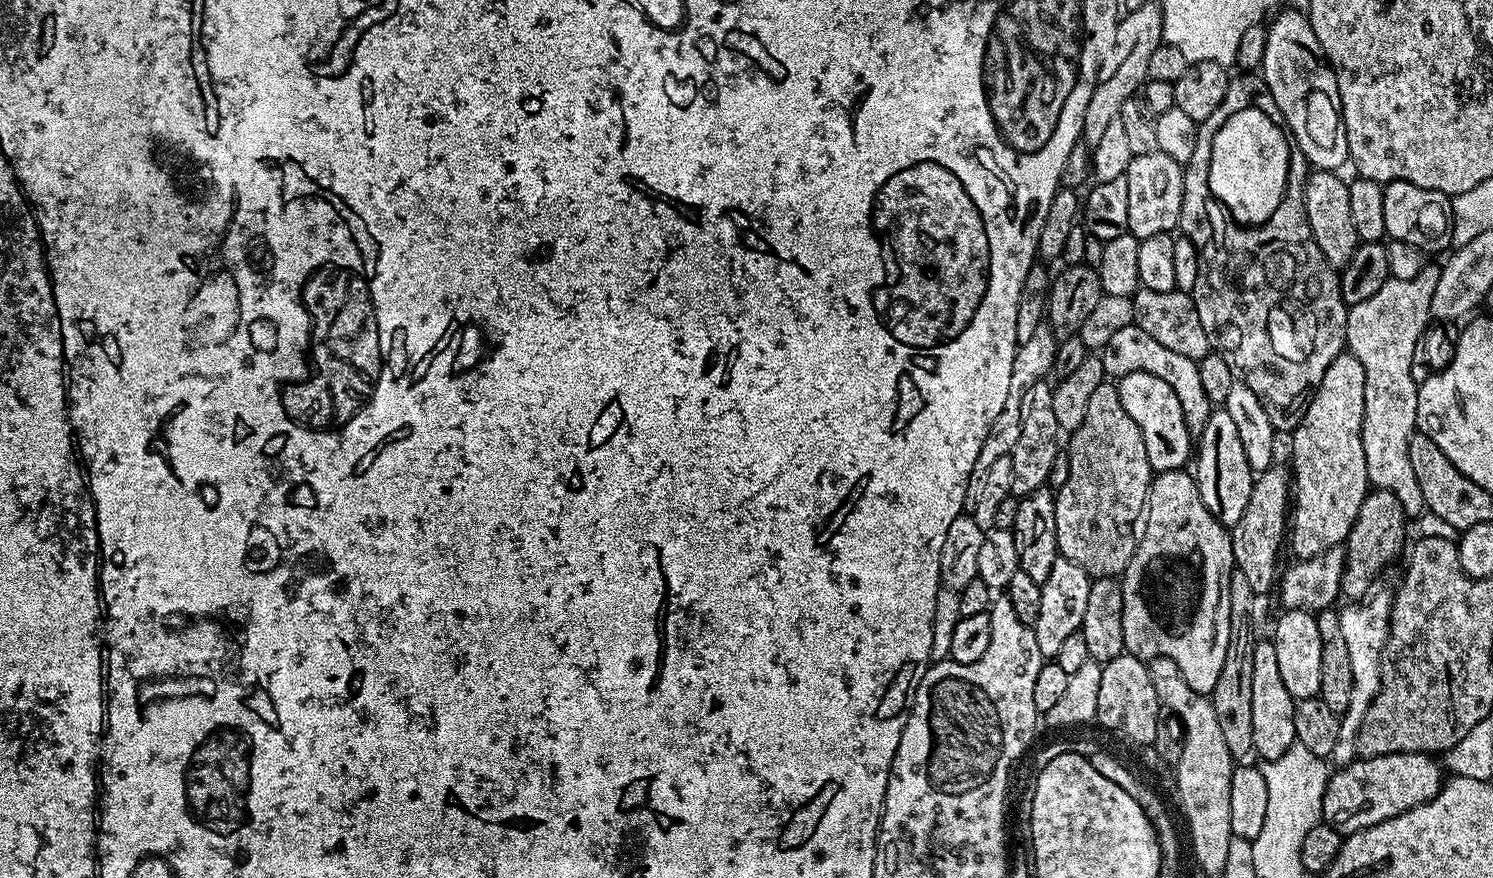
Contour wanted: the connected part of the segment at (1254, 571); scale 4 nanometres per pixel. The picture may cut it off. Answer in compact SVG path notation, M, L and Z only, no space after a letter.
M1280 462L1273 463L1272 467L1268 468L1265 472L1259 473L1252 481L1252 489L1250 490L1250 502L1246 502L1246 510L1242 510L1242 518L1238 518L1238 522L1234 525L1231 525L1230 535L1232 537L1232 562L1235 568L1235 571L1240 572L1244 575L1245 578L1250 581L1250 590L1254 590L1256 592L1257 597L1264 598L1264 595L1267 594L1268 591L1273 591L1274 583L1278 578L1278 568L1276 572L1276 559L1280 556L1280 547L1285 547L1286 544L1286 533L1290 528L1290 485L1293 483L1292 473L1289 471L1287 467L1284 468L1280 465Z

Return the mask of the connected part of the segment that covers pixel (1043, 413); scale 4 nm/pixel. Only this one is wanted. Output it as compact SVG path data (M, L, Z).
M1047 379L1034 382L1034 386L1030 386L1030 390L1026 390L1026 398L1022 398L1022 434L1018 434L1018 442L1014 442L1014 450L1011 453L1012 465L1014 466L1014 482L1012 483L1012 495L1021 497L1029 496L1034 490L1045 487L1052 479L1052 471L1056 465L1056 460L1062 455L1062 444L1059 444L1059 440L1062 439L1062 433L1058 426L1058 418L1054 414L1054 398L1052 397L1053 385L1049 383Z

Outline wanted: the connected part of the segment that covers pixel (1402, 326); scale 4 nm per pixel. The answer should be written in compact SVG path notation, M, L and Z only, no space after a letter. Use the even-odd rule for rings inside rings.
M1426 266L1414 278L1389 279L1366 302L1351 305L1346 326L1347 351L1366 370L1366 406L1362 418L1362 450L1366 450L1366 474L1372 488L1390 490L1402 506L1405 517L1425 511L1422 490L1410 467L1410 438L1417 431L1418 381L1412 376L1414 346L1432 316L1432 299L1440 268Z

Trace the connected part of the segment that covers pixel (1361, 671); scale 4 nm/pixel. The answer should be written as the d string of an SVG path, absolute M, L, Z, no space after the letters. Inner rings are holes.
M1376 590L1363 602L1348 602L1345 603L1345 608L1341 607L1339 609L1342 635L1350 653L1350 671L1354 673L1354 690L1350 690L1350 706L1340 716L1338 742L1334 742L1334 750L1330 757L1333 765L1343 766L1351 764L1353 760L1357 759L1356 732L1360 728L1360 723L1370 706L1370 702L1376 697L1380 689L1380 659L1382 658L1382 650L1386 646L1386 638L1388 637L1388 619L1390 618L1390 610L1392 609L1392 598L1393 593L1391 591L1379 592L1379 590Z

